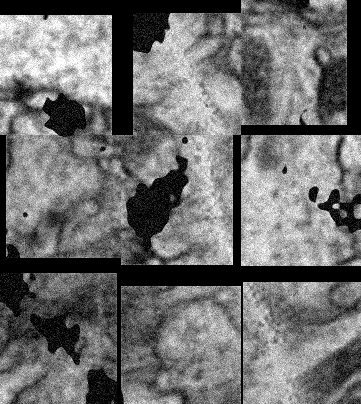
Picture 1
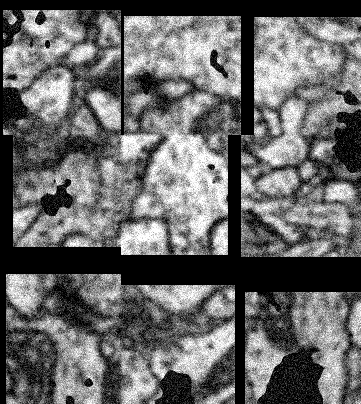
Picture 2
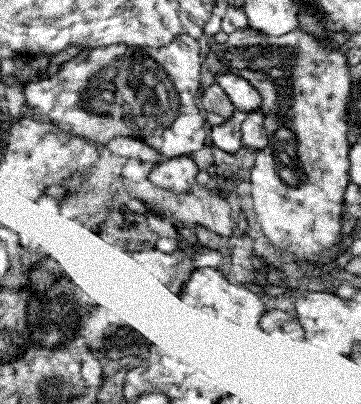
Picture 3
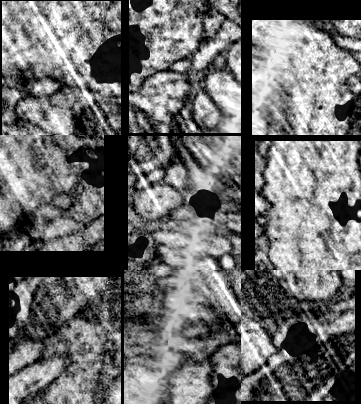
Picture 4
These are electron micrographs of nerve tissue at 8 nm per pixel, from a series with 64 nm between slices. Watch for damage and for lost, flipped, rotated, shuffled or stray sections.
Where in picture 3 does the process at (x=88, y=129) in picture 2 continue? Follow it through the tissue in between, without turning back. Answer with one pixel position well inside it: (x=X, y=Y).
(x=217, y=102)

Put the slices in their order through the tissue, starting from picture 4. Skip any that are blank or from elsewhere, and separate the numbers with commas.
4, 1, 2, 3

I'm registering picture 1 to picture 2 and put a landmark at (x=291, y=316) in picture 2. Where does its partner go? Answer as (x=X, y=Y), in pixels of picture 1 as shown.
(x=283, y=145)

